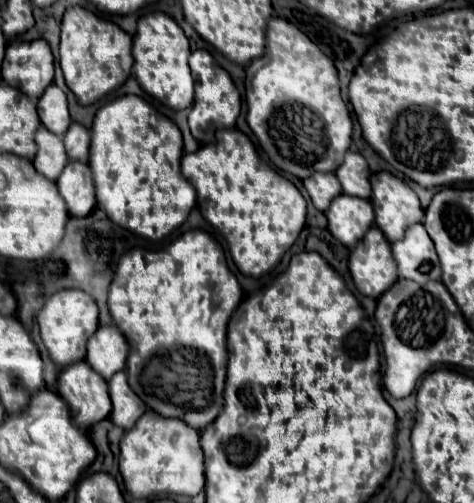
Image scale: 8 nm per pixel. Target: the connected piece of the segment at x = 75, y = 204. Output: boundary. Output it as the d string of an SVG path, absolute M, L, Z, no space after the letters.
M70 161L68 167L64 167L56 185L58 185L60 195L66 201L70 215L86 217L94 211L94 207L96 207L94 179L92 179L92 171L86 163Z

